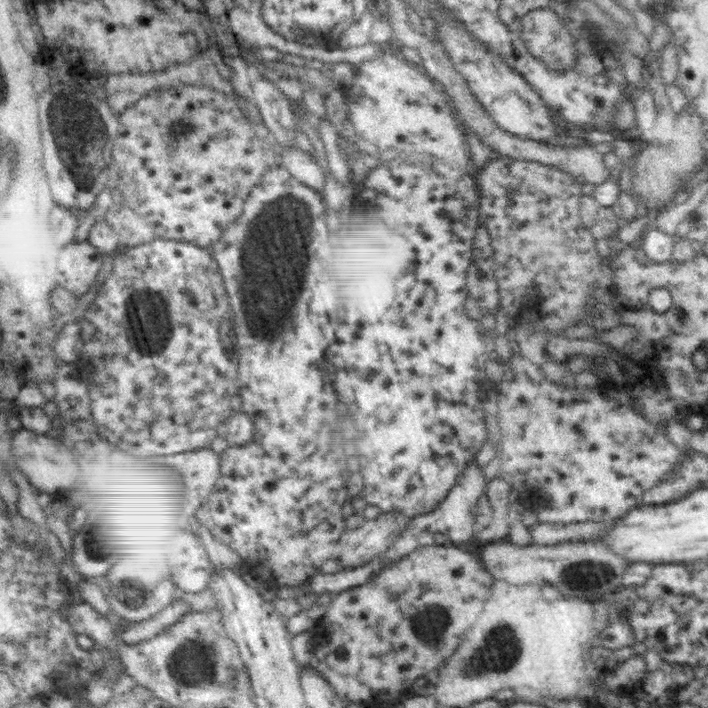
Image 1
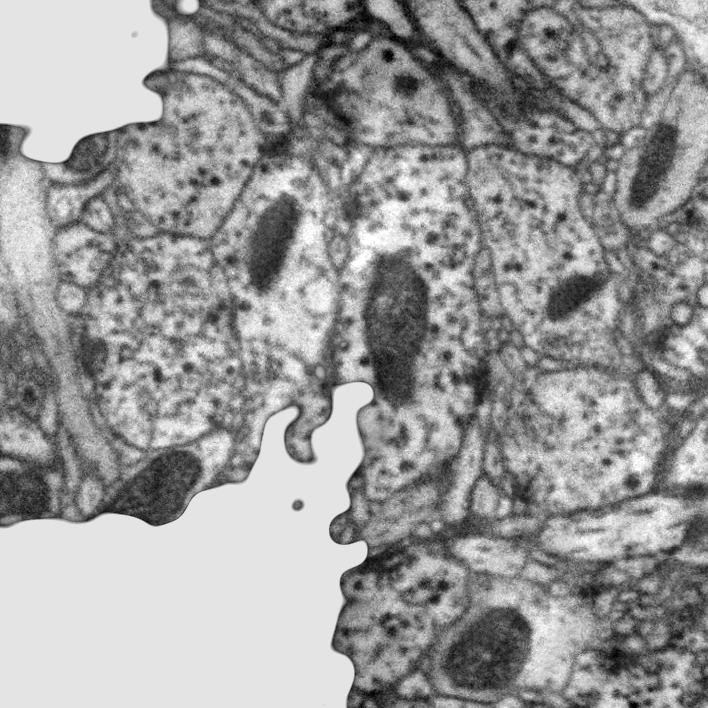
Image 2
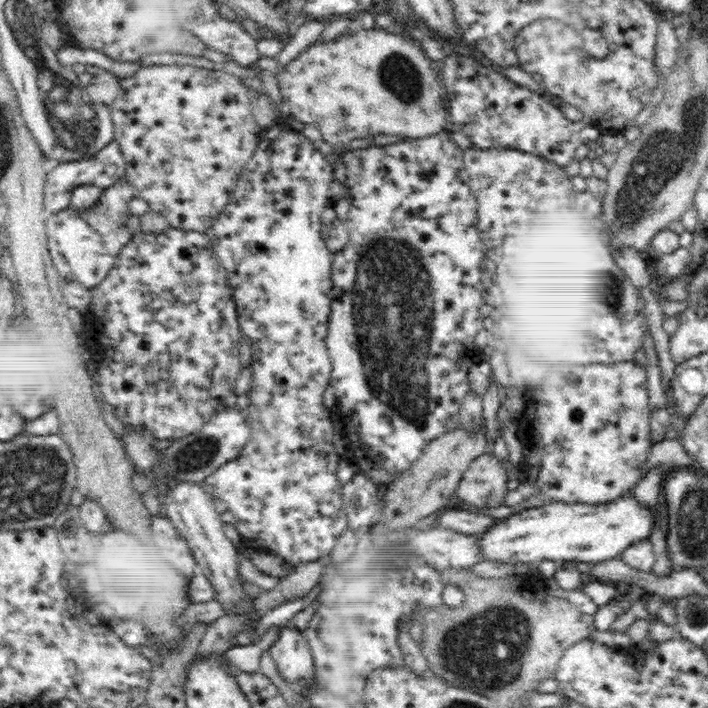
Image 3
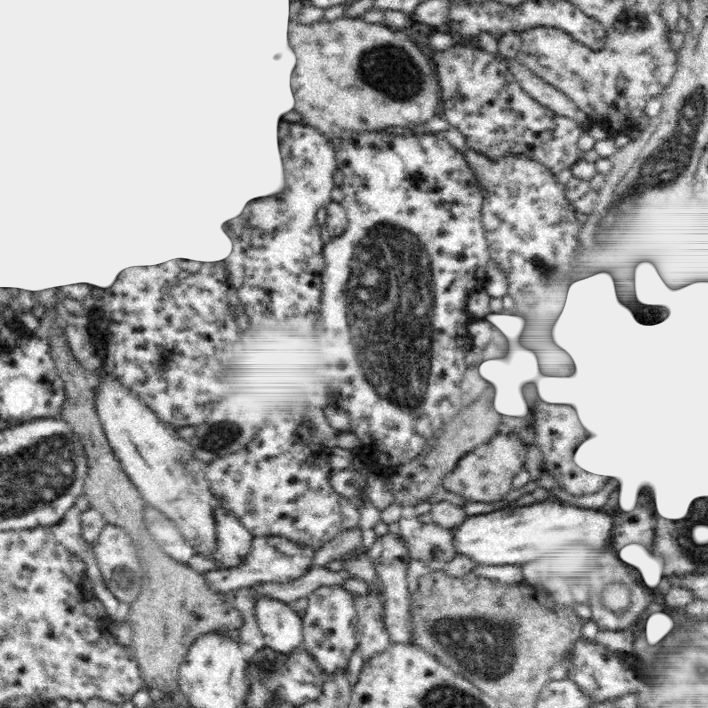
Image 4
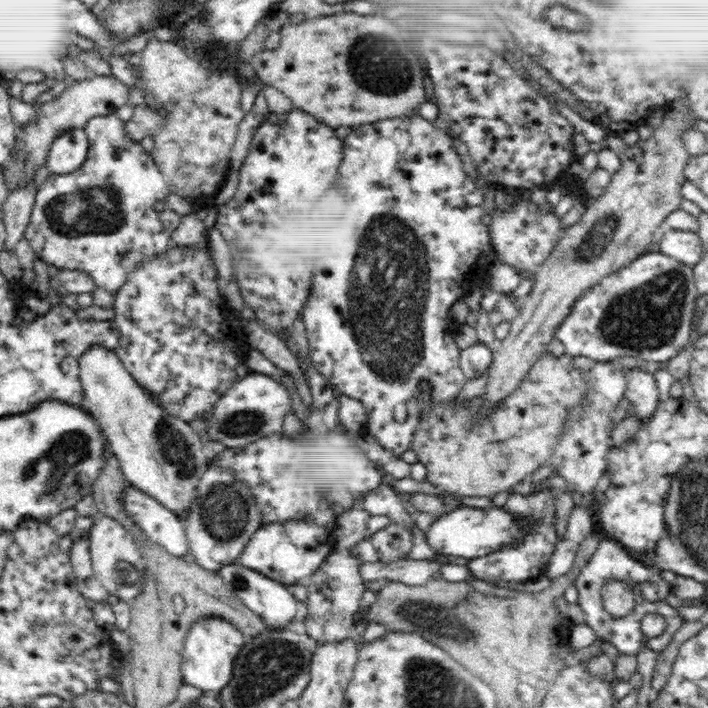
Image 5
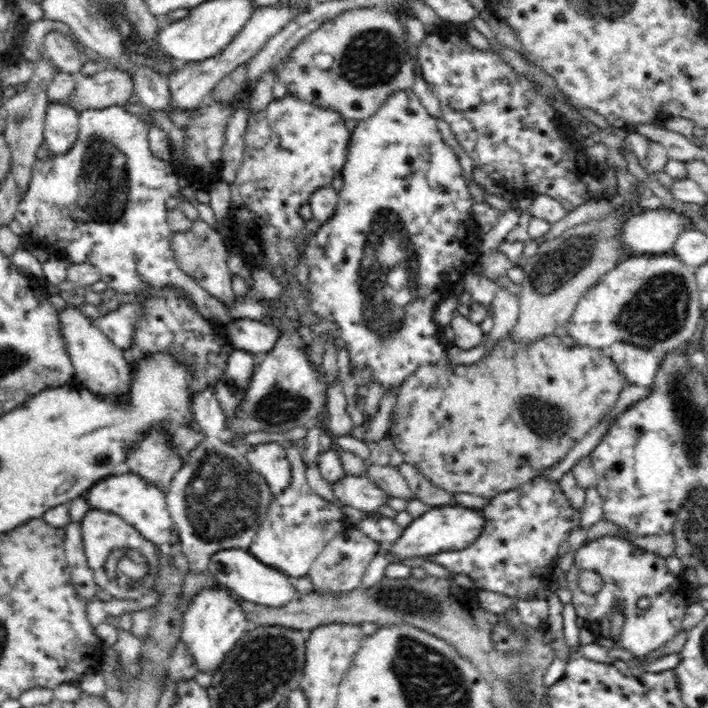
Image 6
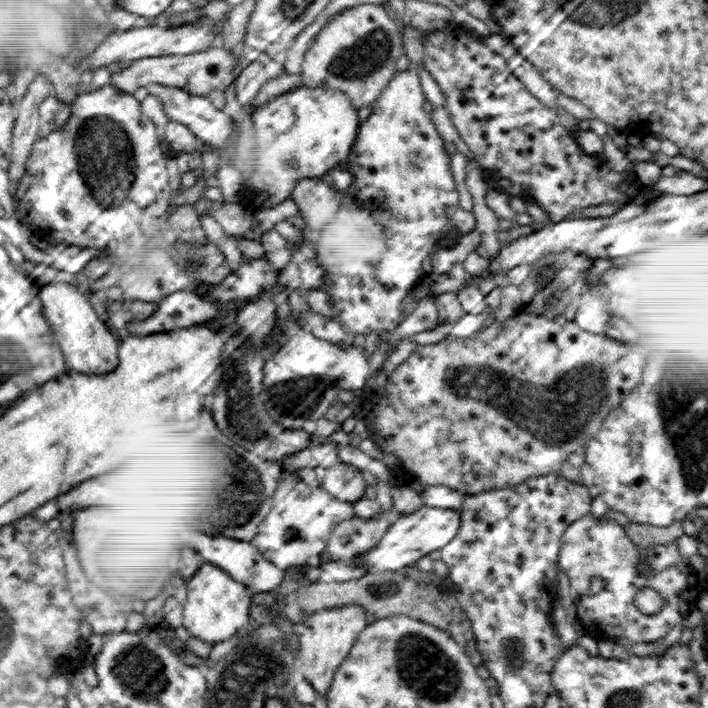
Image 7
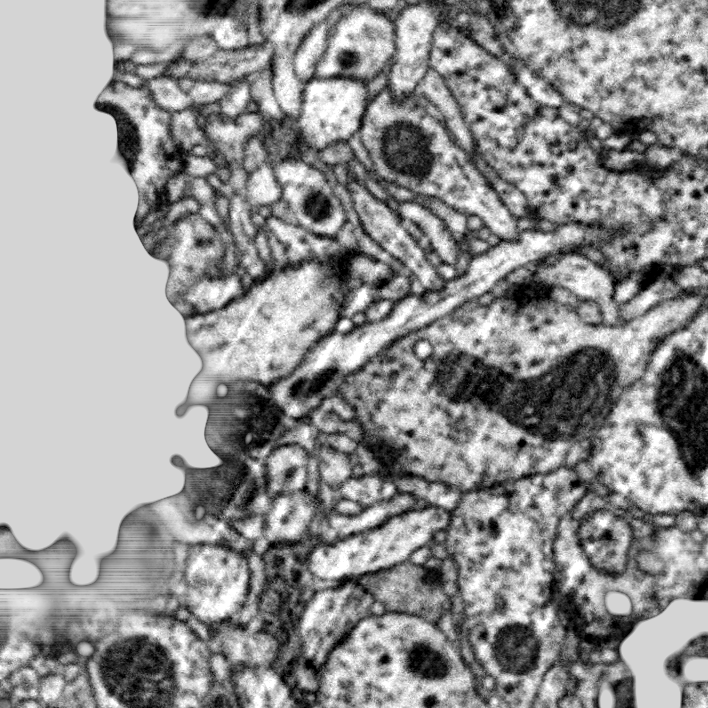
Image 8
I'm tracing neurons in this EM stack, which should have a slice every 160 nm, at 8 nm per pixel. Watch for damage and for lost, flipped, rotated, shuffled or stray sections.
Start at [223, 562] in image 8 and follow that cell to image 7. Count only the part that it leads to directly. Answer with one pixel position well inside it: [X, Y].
[216, 609]

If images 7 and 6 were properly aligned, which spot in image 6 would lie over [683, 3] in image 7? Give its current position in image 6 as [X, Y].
[683, 3]

